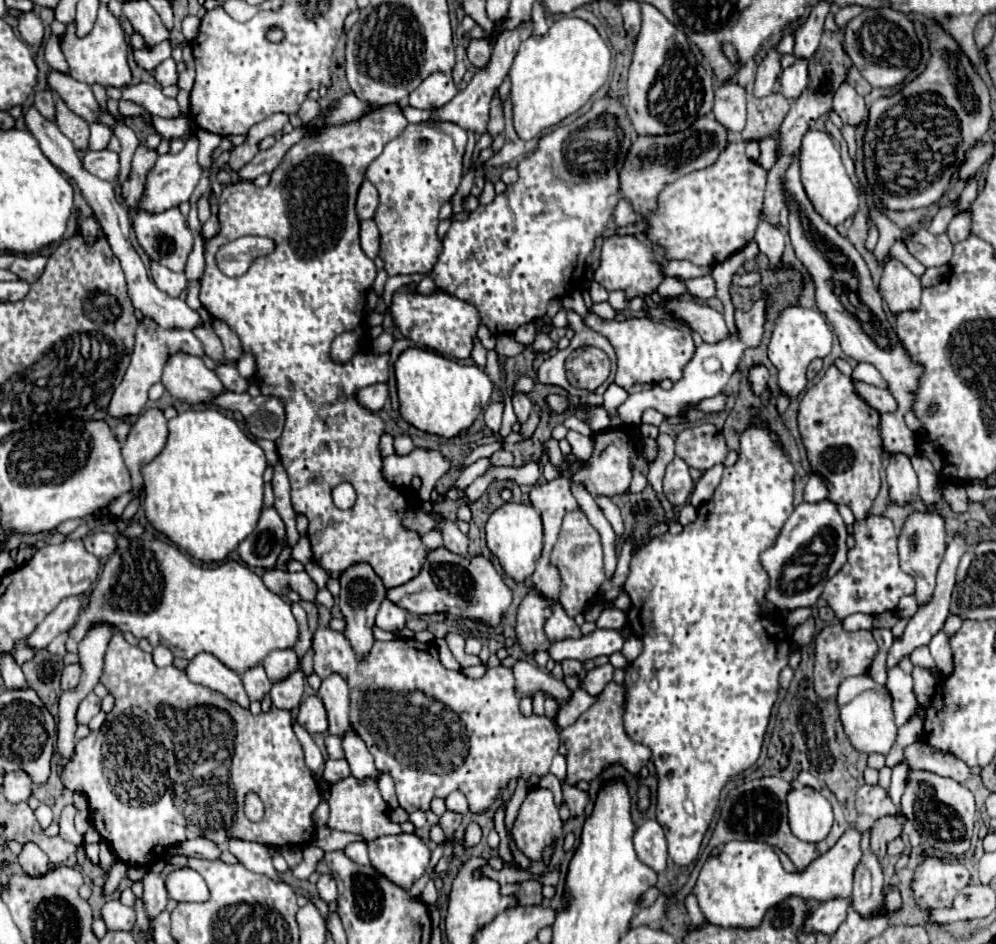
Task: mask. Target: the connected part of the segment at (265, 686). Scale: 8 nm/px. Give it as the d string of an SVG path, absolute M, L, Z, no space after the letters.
M257 666L257 668L247 670L243 674L243 684L245 684L245 690L247 690L249 700L261 702L263 696L267 696L271 692L271 682L269 682L263 666Z

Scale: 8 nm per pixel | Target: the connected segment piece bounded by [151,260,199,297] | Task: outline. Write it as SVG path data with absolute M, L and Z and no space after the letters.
M155 260L151 262L151 276L153 276L157 288L169 292L171 297L179 297L181 290L188 289L190 291L192 288L193 290L199 290L199 284L193 286L193 281L185 280L185 274L173 272L173 270L169 270L167 266L163 266L163 264L155 262Z

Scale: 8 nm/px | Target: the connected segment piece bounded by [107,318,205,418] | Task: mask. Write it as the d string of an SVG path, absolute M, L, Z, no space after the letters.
M143 318L139 322L139 328L137 328L137 334L135 334L135 348L133 348L133 354L131 354L131 364L125 372L125 378L123 382L117 386L113 398L111 398L111 404L107 408L107 412L111 416L117 416L117 418L123 418L123 416L129 416L129 414L139 414L141 408L145 406L147 402L147 392L149 388L161 380L161 372L169 360L169 356L173 352L177 352L177 346L175 344L183 344L183 352L185 354L191 354L191 356L205 356L203 352L203 344L199 342L199 338L193 334L193 332L181 332L181 330L167 330L167 328L161 328L153 318Z

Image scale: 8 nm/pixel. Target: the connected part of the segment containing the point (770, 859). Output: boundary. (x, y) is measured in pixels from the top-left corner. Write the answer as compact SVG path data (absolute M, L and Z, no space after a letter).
M847 830L837 844L815 858L801 872L785 872L779 856L765 842L729 842L723 846L719 856L709 856L703 864L697 884L693 888L699 908L707 922L721 928L757 928L765 912L789 896L799 896L805 900L827 902L833 898L849 898L853 884L853 870L861 860L861 832Z

